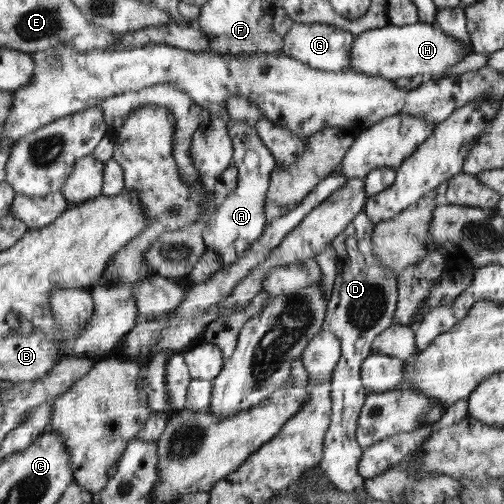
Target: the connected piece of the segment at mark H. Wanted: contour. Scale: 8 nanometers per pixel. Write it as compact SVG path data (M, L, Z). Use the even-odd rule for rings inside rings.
M419 22L407 26L388 25L385 28L376 28L362 32L352 41L349 52L351 70L392 80L416 75L438 77L473 52L472 46L463 46L461 40L444 33L435 23L430 25Z

